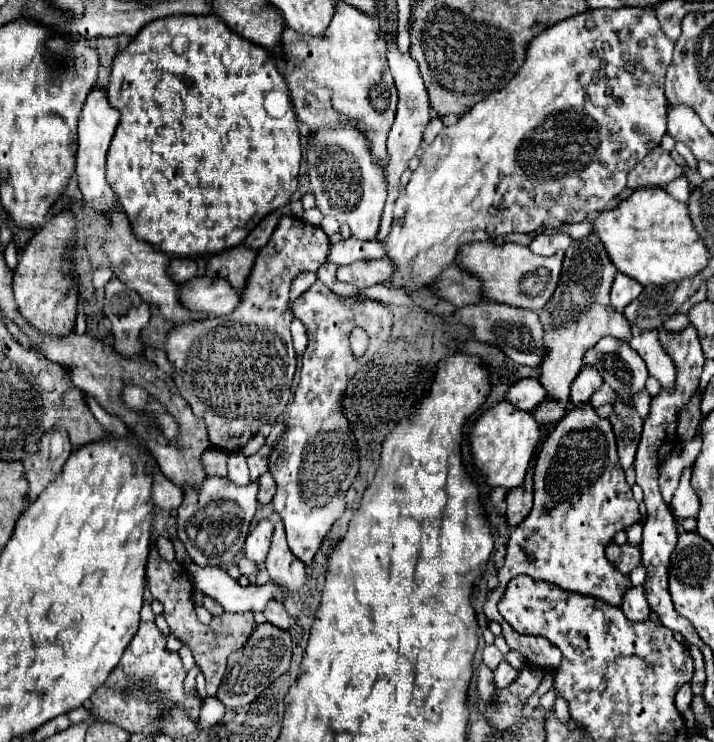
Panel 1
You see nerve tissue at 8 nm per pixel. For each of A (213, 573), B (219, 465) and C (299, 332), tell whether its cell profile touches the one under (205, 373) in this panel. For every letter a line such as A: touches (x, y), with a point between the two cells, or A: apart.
A: apart
B: touches (219, 449)
C: touches (292, 338)

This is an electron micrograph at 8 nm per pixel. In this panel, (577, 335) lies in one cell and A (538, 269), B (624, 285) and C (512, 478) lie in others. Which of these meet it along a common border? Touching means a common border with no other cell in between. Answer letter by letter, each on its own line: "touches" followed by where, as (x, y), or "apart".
A: touches (557, 283)
B: touches (609, 295)
C: touches (539, 421)

